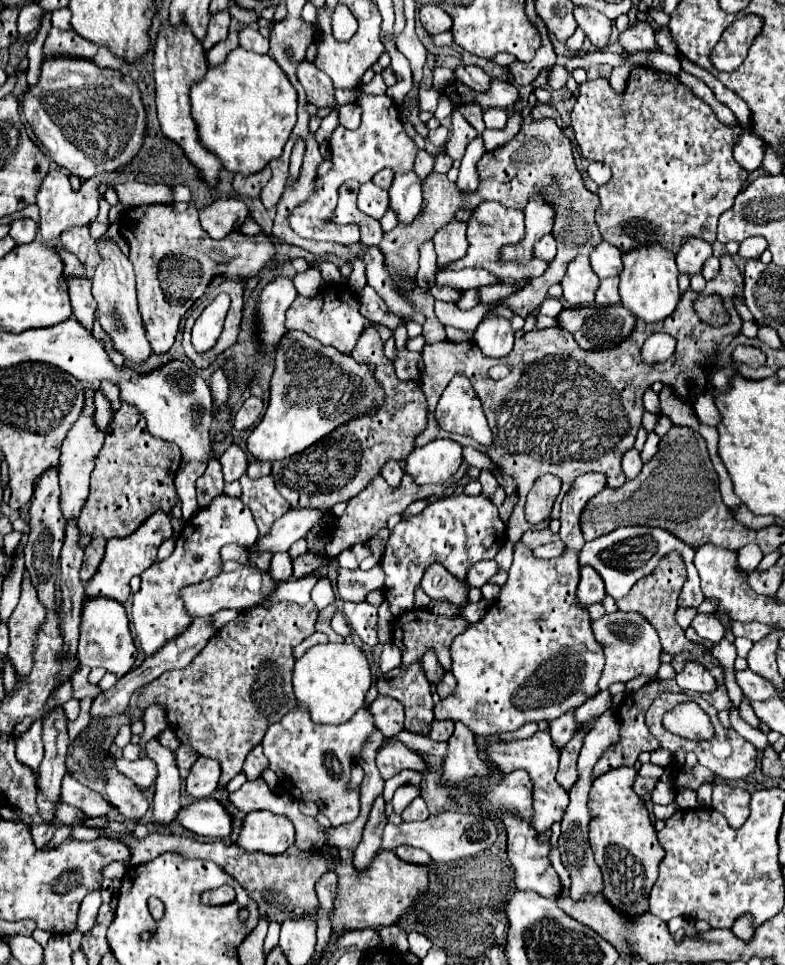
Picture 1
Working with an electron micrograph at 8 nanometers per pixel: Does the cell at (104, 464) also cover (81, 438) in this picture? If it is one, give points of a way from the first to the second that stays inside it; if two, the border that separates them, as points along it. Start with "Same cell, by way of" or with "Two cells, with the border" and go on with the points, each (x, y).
Two cells, with the border (77, 522), (90, 492), (90, 475), (94, 468), (95, 458), (97, 458), (101, 451), (105, 432)

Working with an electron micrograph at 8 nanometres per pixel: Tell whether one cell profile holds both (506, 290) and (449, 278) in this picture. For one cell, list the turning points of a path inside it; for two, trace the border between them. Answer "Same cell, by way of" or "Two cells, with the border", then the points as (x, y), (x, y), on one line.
Two cells, with the border (477, 290), (480, 287), (486, 285), (495, 285), (496, 283), (498, 283)

